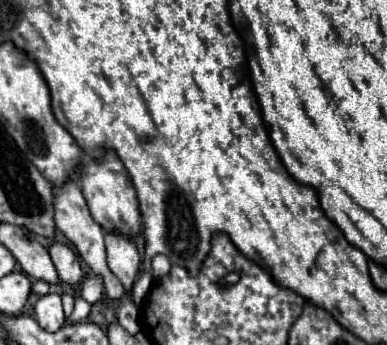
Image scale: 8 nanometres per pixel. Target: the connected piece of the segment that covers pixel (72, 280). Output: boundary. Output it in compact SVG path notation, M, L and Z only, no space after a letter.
M54 243L50 247L50 257L52 257L52 263L58 271L58 277L60 281L64 281L70 289L76 289L84 277L82 273L82 265L80 265L80 259L76 255L76 251L68 245L60 245L60 243Z

